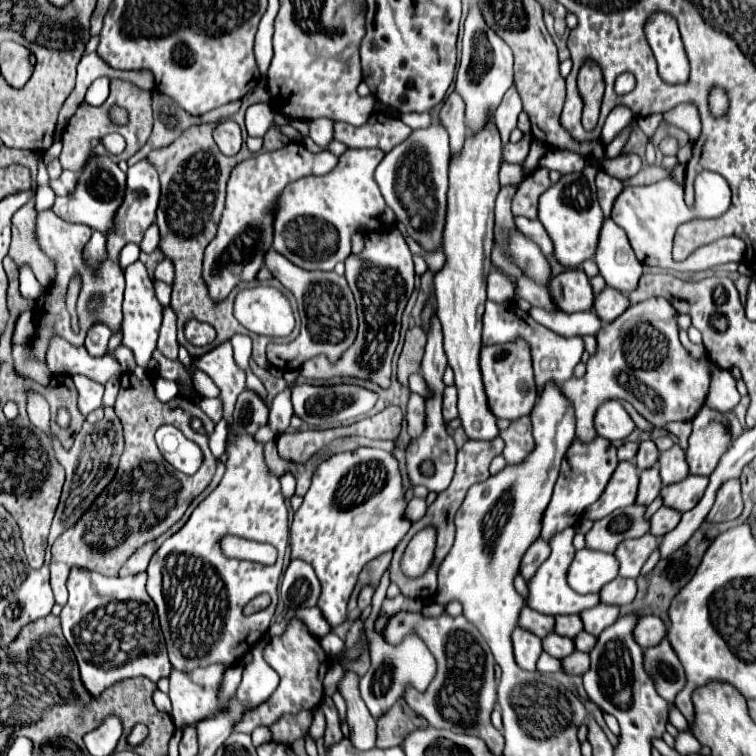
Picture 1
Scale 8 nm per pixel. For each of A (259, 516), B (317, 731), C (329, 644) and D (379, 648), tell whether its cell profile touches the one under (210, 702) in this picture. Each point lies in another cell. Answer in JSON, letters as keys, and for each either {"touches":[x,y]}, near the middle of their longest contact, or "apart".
{"A":{"touches":[201,666]},"B":"apart","C":"apart","D":"apart"}

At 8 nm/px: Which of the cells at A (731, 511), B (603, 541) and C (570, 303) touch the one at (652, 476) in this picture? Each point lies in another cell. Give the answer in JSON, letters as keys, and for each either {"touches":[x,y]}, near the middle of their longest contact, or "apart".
{"A":"apart","B":{"touches":[639,506]},"C":"apart"}

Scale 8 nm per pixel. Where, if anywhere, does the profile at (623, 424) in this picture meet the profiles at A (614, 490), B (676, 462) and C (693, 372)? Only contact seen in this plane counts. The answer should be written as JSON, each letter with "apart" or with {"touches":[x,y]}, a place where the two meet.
{"A":"apart","B":"apart","C":{"touches":[609,399]}}

